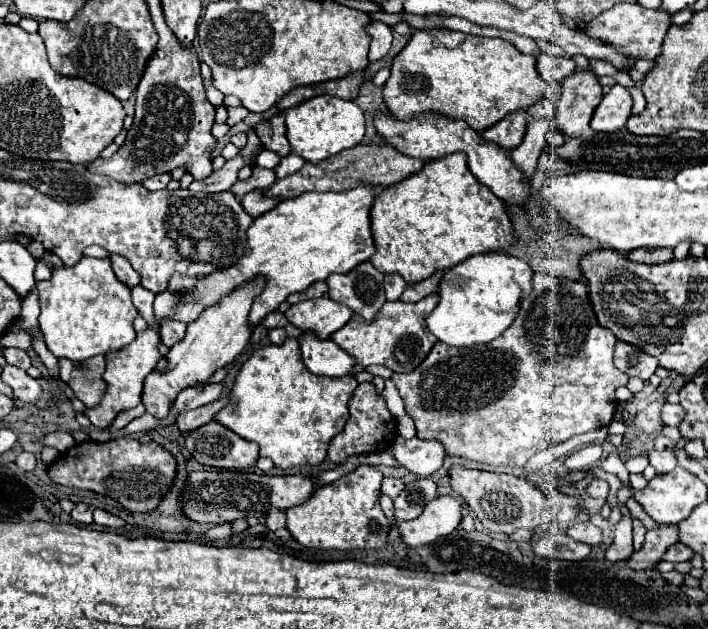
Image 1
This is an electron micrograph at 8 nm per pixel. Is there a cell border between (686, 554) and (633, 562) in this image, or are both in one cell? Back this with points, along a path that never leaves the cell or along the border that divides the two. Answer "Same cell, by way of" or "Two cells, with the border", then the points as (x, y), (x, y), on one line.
Two cells, with the border (663, 560), (663, 556), (666, 554), (668, 547), (671, 547), (672, 545), (674, 545), (674, 543), (679, 542)

